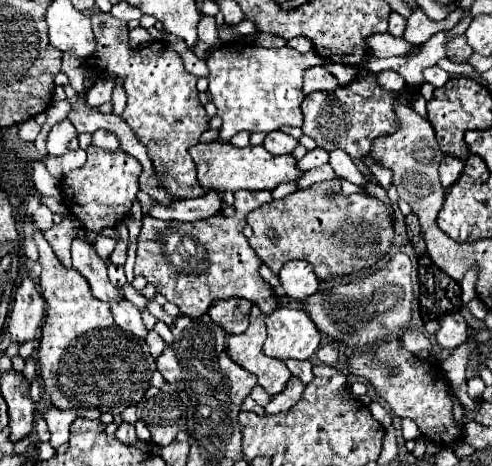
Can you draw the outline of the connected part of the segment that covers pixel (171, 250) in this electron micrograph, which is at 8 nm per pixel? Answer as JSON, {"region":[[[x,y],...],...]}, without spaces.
{"region":[[[237,191],[233,217],[213,215],[211,219],[195,223],[167,223],[149,215],[143,217],[143,229],[137,239],[135,275],[145,275],[147,281],[167,297],[167,301],[175,303],[183,315],[193,319],[205,315],[213,299],[231,297],[243,297],[259,305],[265,315],[271,315],[279,303],[273,289],[259,273],[259,255],[249,247],[249,241],[241,233],[247,213],[271,201],[271,191]]]}

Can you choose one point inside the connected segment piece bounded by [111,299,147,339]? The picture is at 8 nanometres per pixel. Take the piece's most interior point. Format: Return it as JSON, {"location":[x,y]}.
{"location":[126,314]}

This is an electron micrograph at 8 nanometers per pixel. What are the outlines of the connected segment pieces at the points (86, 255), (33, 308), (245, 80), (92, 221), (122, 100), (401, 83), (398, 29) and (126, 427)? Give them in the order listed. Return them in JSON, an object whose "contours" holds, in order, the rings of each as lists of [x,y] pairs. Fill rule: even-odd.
{"contours":[[[[75,239],[71,255],[73,255],[73,269],[77,269],[89,281],[91,293],[97,299],[107,303],[117,303],[125,299],[123,291],[109,283],[105,261],[95,253],[95,249],[87,241]]],[[[23,279],[13,301],[9,333],[11,341],[23,345],[37,339],[41,321],[45,317],[45,301],[39,295],[37,285],[31,279]]],[[[223,43],[221,47],[217,47],[211,57],[207,59],[207,67],[209,67],[209,95],[217,107],[217,115],[223,119],[221,125],[221,139],[219,141],[229,141],[235,133],[239,131],[275,131],[283,125],[291,125],[291,127],[301,127],[303,125],[303,115],[301,115],[301,103],[305,99],[301,85],[303,85],[303,71],[311,65],[321,65],[325,63],[323,57],[315,55],[315,51],[309,53],[299,53],[291,47],[281,47],[281,49],[265,49],[265,47],[257,47],[251,43]]],[[[89,145],[85,165],[75,169],[75,171],[69,171],[63,177],[63,181],[61,181],[61,197],[63,197],[63,203],[69,209],[69,213],[75,215],[83,223],[83,229],[101,233],[107,227],[117,227],[119,221],[123,221],[127,217],[127,213],[131,211],[131,205],[133,205],[135,195],[139,191],[139,175],[141,175],[141,165],[139,165],[137,159],[131,159],[131,155],[127,155],[123,151],[111,153],[111,151],[105,151],[105,149]]],[[[117,85],[113,89],[113,113],[121,113],[125,109],[125,103],[127,103],[127,95],[125,95],[125,89],[123,85]]],[[[391,69],[381,71],[377,75],[377,81],[383,89],[387,91],[400,91],[403,87],[406,86],[404,79],[396,72]]],[[[391,11],[387,23],[389,23],[389,29],[387,29],[389,35],[393,35],[393,37],[401,37],[403,35],[403,31],[405,31],[405,19],[399,13]]],[[[121,423],[119,429],[117,429],[117,433],[115,433],[115,437],[121,443],[125,443],[125,445],[133,445],[135,441],[139,441],[137,435],[135,435],[135,425],[131,425],[131,423]]]]}

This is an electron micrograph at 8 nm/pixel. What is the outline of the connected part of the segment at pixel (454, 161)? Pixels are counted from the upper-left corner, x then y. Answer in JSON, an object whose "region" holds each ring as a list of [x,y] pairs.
{"region":[[[445,155],[445,157],[443,157],[443,161],[441,161],[441,169],[439,169],[443,187],[445,187],[445,189],[447,189],[447,187],[451,187],[451,185],[459,179],[461,171],[463,171],[463,161],[461,161],[461,159],[457,159],[457,157]]]}

